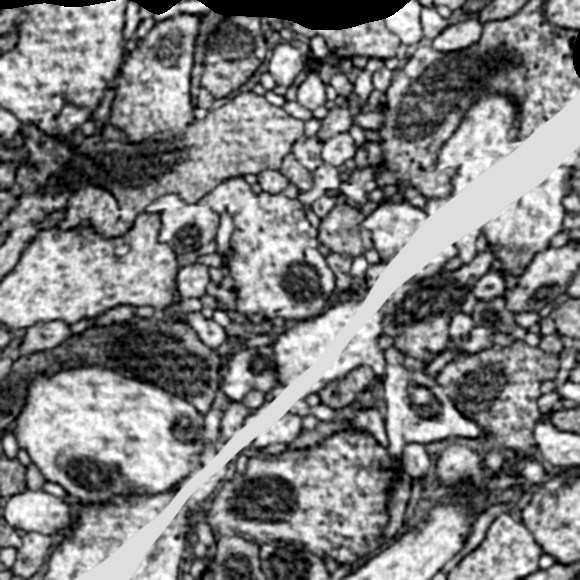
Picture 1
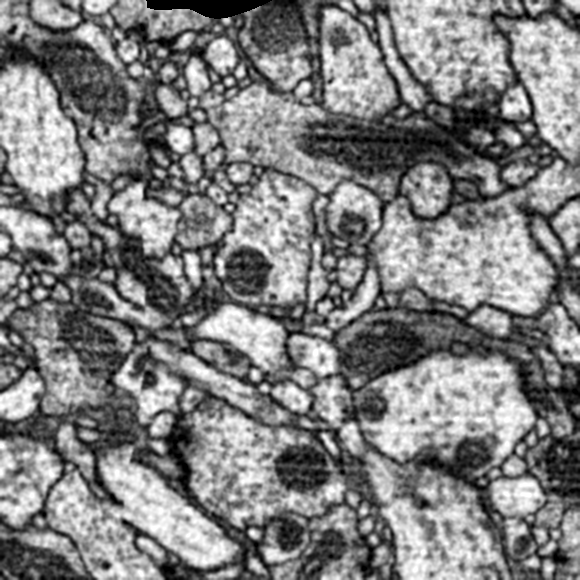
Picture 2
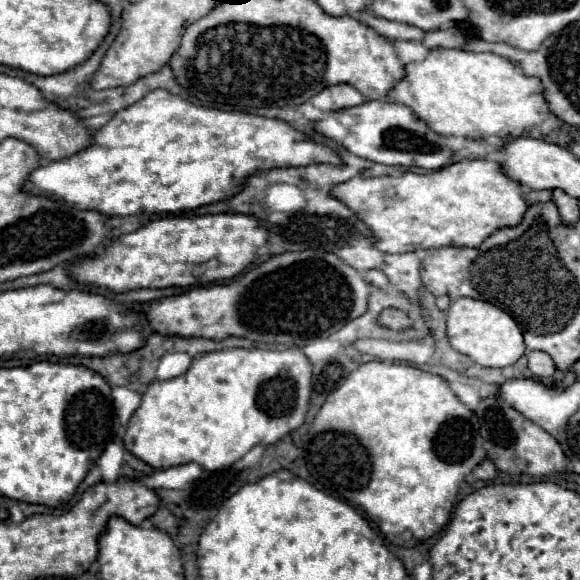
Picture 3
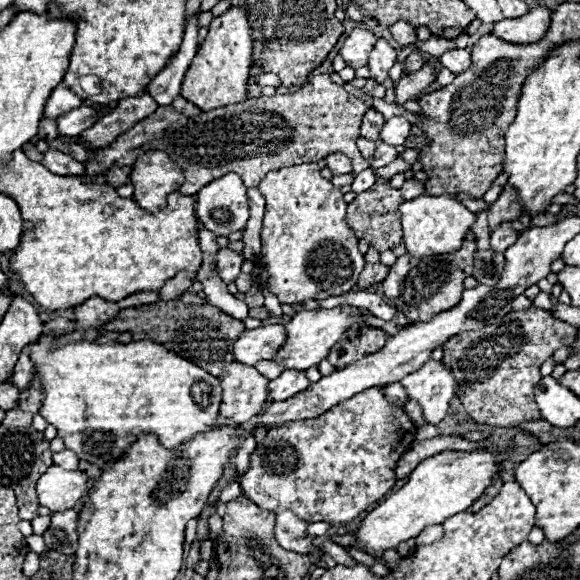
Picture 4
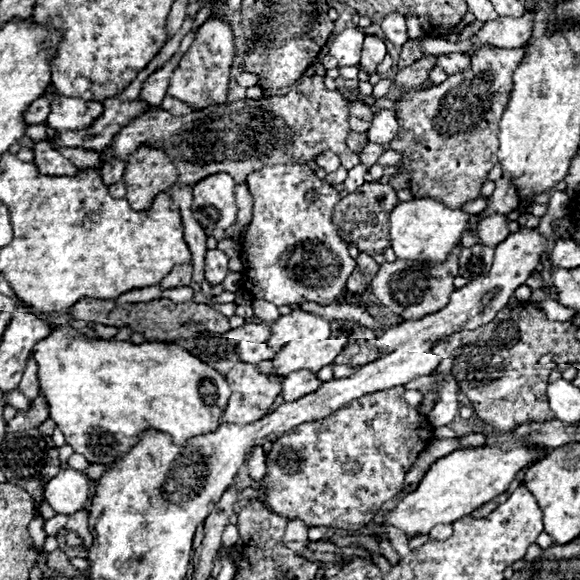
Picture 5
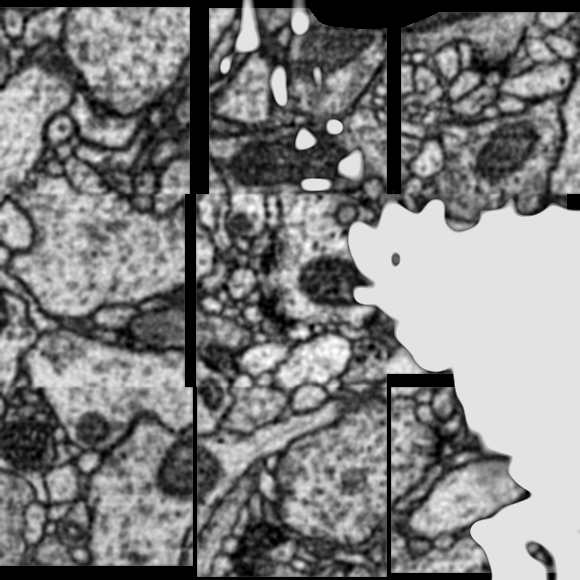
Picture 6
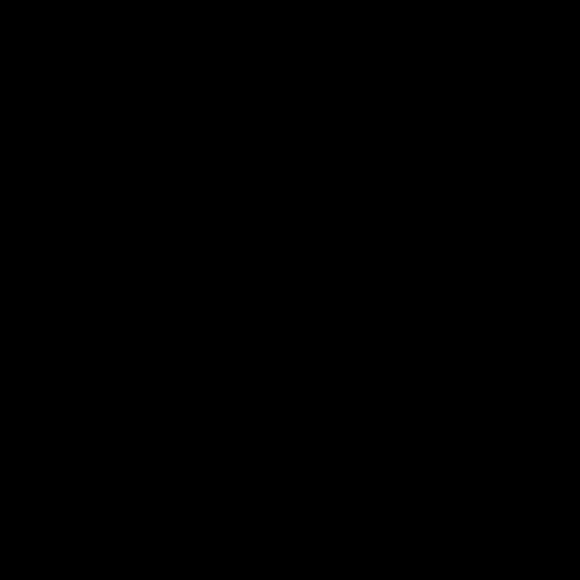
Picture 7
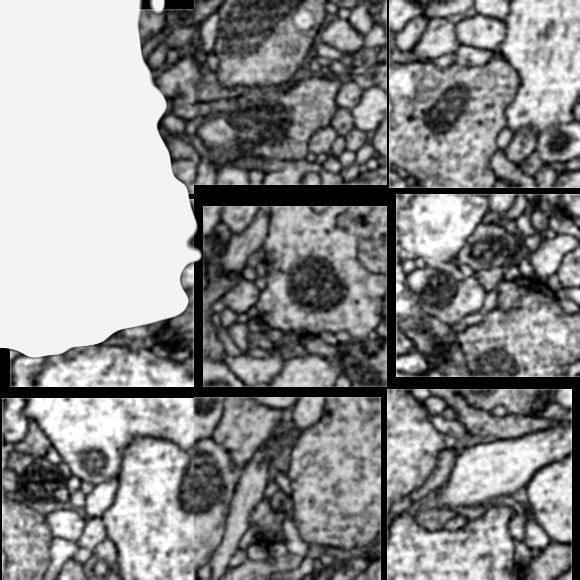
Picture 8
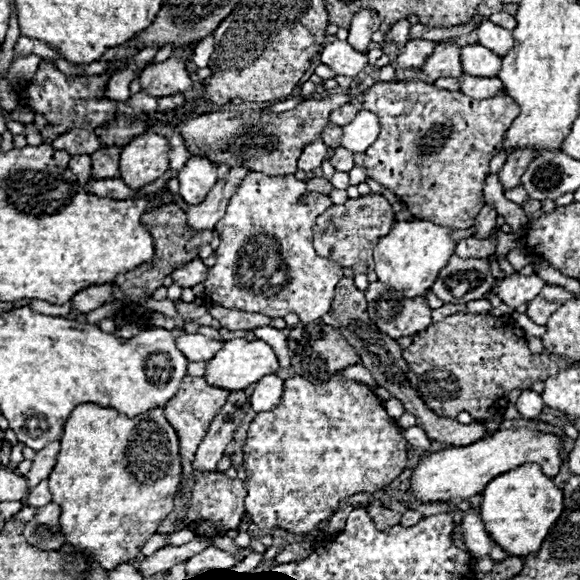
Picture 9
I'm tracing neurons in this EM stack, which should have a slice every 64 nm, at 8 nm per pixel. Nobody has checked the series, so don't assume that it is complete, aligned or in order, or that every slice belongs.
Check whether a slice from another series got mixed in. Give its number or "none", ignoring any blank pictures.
3

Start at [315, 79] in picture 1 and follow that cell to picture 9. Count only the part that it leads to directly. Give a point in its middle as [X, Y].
[365, 24]

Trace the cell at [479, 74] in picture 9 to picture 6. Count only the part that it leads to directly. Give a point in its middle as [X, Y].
[544, 80]

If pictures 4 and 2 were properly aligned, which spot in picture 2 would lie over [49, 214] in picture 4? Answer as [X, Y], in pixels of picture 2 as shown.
[530, 223]

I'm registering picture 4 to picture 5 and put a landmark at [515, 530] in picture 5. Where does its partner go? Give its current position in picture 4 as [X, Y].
[505, 529]

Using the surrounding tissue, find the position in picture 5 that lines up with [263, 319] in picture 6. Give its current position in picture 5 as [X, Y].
[235, 304]

